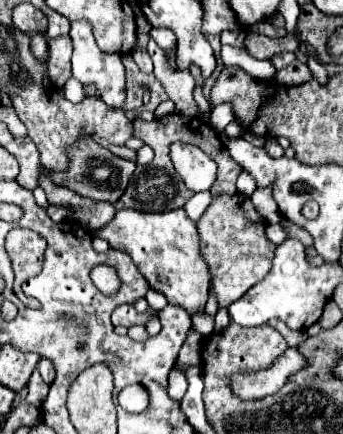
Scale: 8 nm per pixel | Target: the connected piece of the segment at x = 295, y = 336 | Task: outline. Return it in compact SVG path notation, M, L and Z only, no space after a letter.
M273 319L271 323L269 323L273 329L277 329L283 337L285 337L285 341L293 347L293 345L299 345L305 337L307 337L307 333L305 331L291 331L289 327L285 327L285 323L281 323L281 321L277 321L277 319Z

